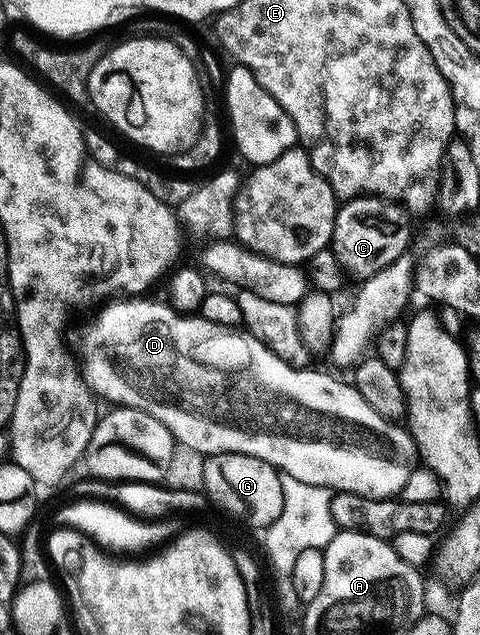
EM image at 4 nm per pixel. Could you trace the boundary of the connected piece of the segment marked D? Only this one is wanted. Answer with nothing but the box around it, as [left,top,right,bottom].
[81,297,420,501]

